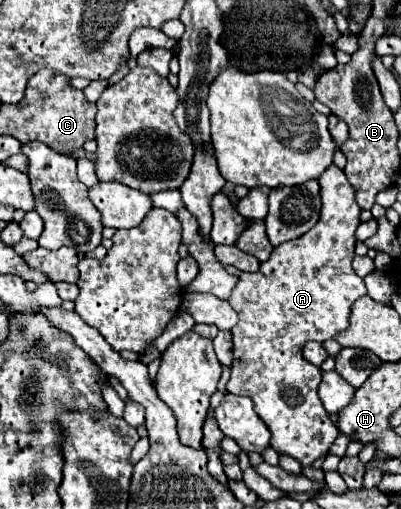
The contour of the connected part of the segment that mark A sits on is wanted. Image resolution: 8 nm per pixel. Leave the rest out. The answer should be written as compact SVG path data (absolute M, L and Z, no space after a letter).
M334 164L320 178L320 196L322 210L318 224L312 230L308 230L302 238L284 242L278 248L274 248L270 260L262 262L258 272L240 272L240 282L236 284L230 296L230 306L240 314L240 322L232 328L234 364L226 390L230 394L252 398L256 414L272 432L270 446L276 452L284 452L296 458L302 466L312 466L314 460L328 452L328 448L340 434L318 398L322 370L304 360L302 348L310 340L324 342L334 338L338 332L346 330L350 322L352 304L358 298L366 296L364 280L352 270L356 244L354 232L360 224L360 206L354 200L354 190L348 184L344 172Z

